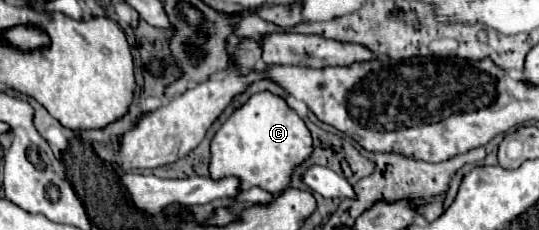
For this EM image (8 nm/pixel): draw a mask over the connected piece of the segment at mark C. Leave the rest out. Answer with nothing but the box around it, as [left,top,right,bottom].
[209,90,313,194]

